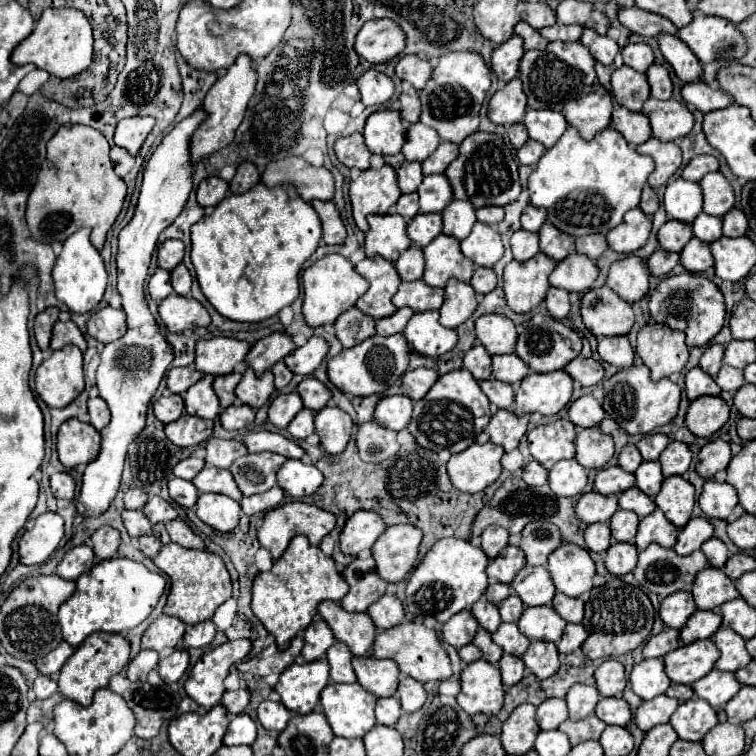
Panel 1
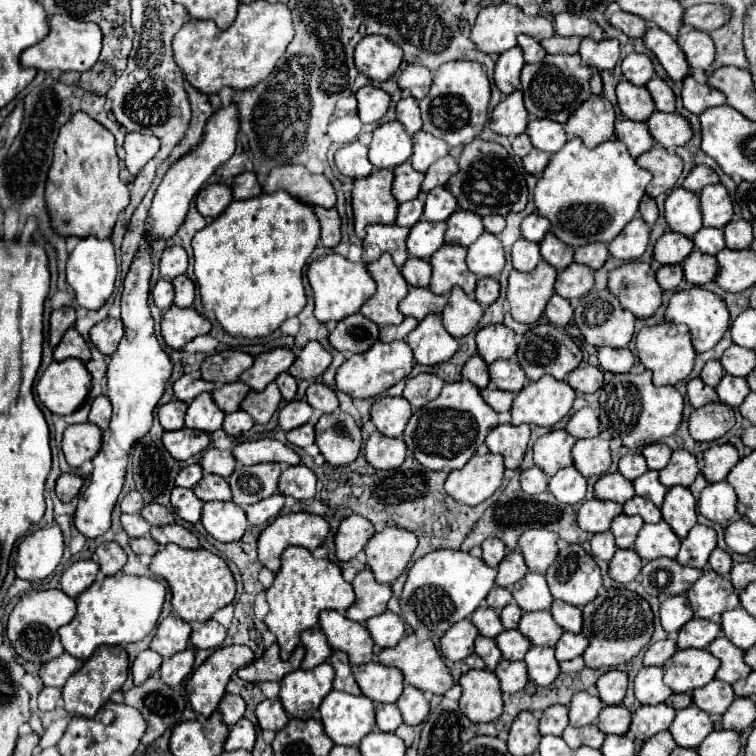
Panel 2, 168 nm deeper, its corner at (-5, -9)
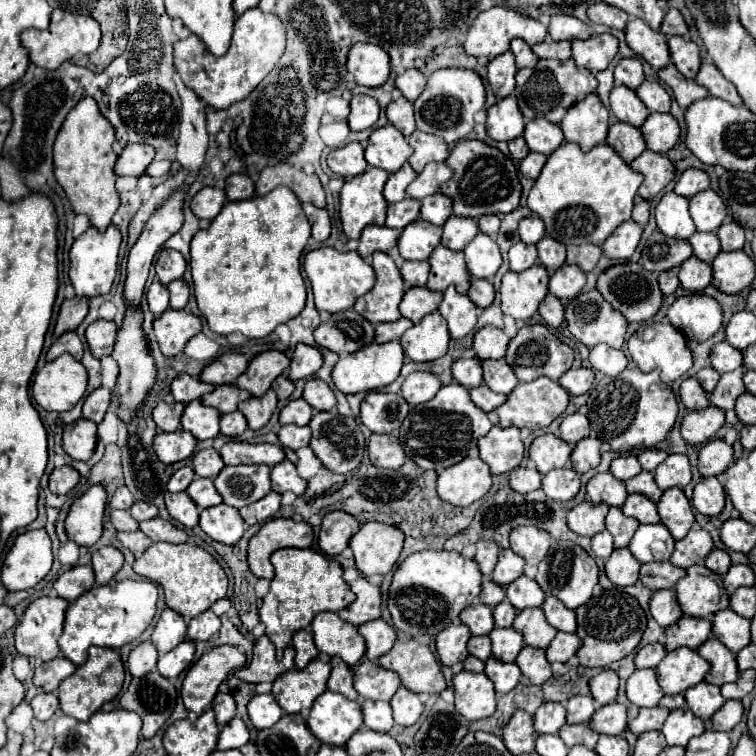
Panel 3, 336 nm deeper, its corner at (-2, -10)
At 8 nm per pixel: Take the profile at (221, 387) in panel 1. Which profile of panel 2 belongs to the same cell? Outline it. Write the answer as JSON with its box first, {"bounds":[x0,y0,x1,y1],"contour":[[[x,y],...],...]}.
{"bounds":[213,380,249,414],"contour":[[[239,380],[239,382],[223,384],[221,388],[217,388],[213,392],[213,400],[225,414],[231,414],[231,412],[239,410],[239,404],[247,394],[249,394],[249,386]]]}

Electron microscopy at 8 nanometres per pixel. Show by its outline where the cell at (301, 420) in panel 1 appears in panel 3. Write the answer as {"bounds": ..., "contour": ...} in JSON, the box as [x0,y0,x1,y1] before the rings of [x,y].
{"bounds":[278,425,310,449],"contour":[[[282,425],[278,431],[278,439],[284,447],[290,449],[300,449],[310,443],[310,427],[296,427],[296,425]]]}

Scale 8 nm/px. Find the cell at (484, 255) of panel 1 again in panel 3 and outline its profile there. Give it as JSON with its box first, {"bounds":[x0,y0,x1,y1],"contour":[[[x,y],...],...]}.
{"bounds":[464,233,502,279],"contour":[[[478,233],[472,239],[472,243],[464,249],[464,255],[466,255],[466,267],[472,277],[488,279],[502,265],[502,257],[496,241],[486,233]]]}

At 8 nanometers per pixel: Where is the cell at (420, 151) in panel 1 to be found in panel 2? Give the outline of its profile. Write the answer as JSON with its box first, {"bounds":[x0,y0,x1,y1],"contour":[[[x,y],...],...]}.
{"bounds":[411,130,449,172],"contour":[[[419,130],[413,136],[413,156],[411,156],[411,162],[413,162],[415,170],[419,170],[419,172],[427,172],[427,168],[435,160],[447,156],[447,152],[449,152],[447,142],[435,138],[433,134],[427,134],[427,132]]]}

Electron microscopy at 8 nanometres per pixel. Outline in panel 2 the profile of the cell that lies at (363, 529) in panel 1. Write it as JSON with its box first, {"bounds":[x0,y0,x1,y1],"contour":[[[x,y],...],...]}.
{"bounds":[335,514,375,562],"contour":[[[357,514],[347,516],[345,520],[341,520],[335,534],[335,556],[341,562],[355,558],[355,554],[363,550],[363,546],[373,534],[375,534],[375,528],[367,518]]]}

